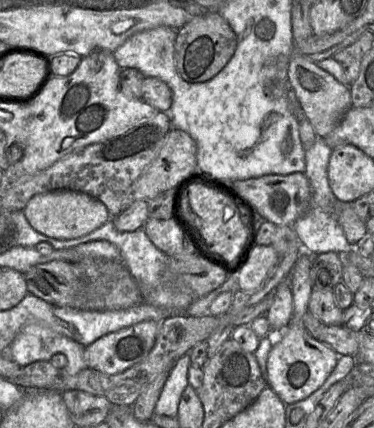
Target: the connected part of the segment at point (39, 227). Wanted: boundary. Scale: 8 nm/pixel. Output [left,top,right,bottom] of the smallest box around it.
[23,189,111,239]

